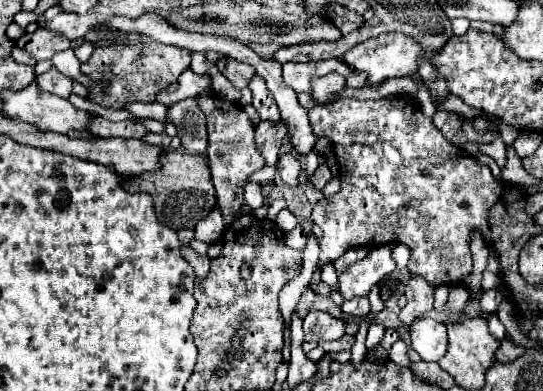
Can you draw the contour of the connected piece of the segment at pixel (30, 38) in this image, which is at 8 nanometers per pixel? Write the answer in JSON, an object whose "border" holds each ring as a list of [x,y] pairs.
{"border":[[[38,28],[34,34],[24,34],[16,40],[16,46],[30,52],[36,60],[50,60],[56,52],[60,50],[68,50],[70,48],[70,40],[54,34],[54,32],[48,32],[44,28]]]}

